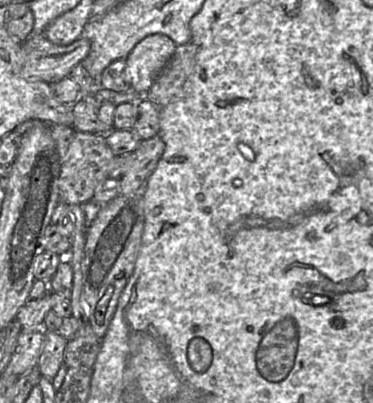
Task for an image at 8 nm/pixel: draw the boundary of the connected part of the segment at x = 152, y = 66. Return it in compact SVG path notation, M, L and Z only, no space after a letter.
M152 34L141 40L127 55L125 81L138 95L144 96L173 56L176 44L166 35Z

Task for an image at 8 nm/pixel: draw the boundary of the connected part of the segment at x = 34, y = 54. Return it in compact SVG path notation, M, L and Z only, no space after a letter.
M32 33L22 42L20 75L28 81L45 81L52 85L68 77L89 50L90 41L83 37L61 46L50 42L44 34Z

